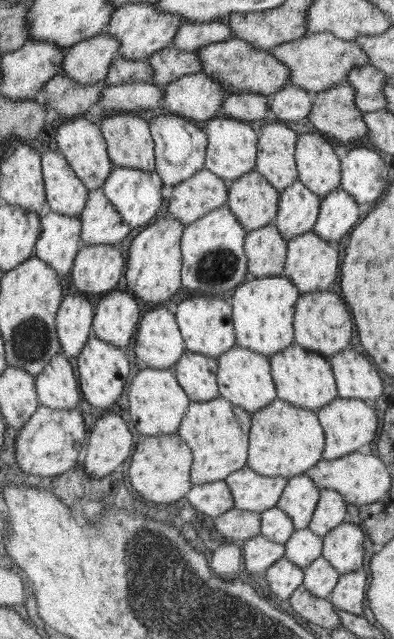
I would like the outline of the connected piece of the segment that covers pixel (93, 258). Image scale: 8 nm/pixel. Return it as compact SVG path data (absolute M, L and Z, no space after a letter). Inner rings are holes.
M112 244L84 246L73 263L72 281L80 293L96 298L116 289L124 271L124 255Z

